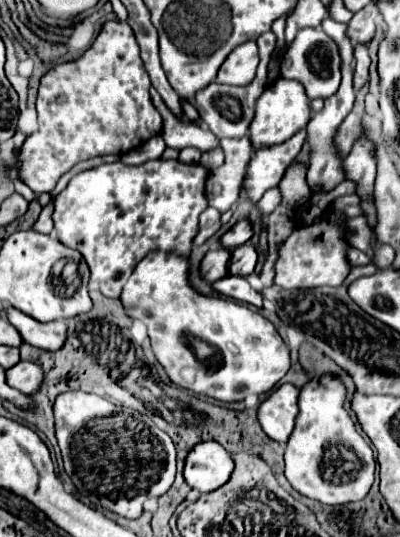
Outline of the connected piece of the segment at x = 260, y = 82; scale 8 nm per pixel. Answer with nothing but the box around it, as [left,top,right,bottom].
[194,33,276,139]

